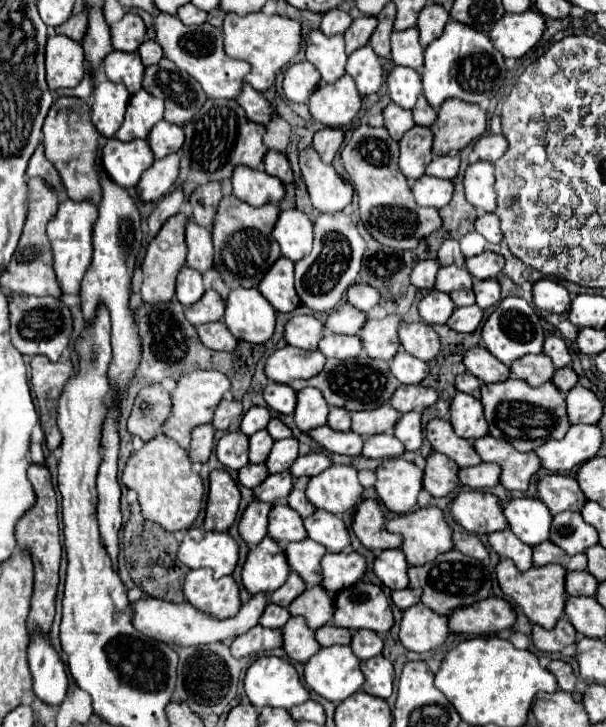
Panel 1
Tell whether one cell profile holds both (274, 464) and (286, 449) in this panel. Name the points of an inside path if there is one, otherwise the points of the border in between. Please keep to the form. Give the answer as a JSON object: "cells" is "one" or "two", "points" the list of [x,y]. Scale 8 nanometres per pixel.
{"cells":"one","points":[[272,463]]}

